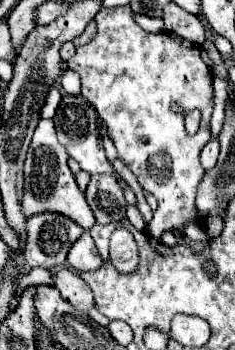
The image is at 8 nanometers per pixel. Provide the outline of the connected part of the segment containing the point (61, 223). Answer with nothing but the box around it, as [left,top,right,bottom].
[24,214,84,268]

